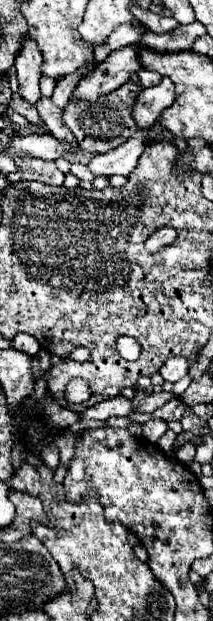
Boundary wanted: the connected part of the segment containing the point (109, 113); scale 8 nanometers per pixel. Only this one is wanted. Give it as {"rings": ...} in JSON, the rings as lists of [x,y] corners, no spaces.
{"rings":[[[127,80],[123,86],[119,86],[115,90],[113,96],[101,96],[97,102],[87,102],[87,100],[75,100],[75,98],[71,98],[69,104],[61,112],[63,124],[73,132],[75,140],[79,142],[79,146],[85,152],[105,154],[105,152],[121,146],[127,140],[127,136],[133,136],[133,132],[137,130],[137,126],[133,124],[133,118],[131,118],[133,100],[137,96],[125,96],[123,92],[139,92],[139,90],[141,88],[137,88],[135,82]]]}

